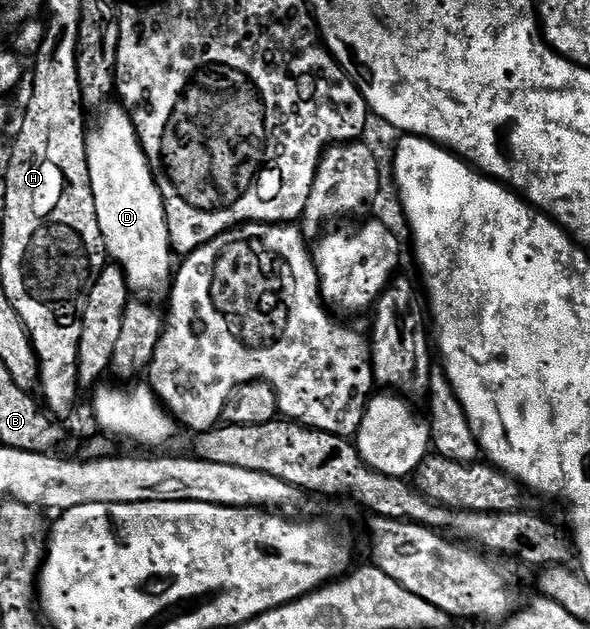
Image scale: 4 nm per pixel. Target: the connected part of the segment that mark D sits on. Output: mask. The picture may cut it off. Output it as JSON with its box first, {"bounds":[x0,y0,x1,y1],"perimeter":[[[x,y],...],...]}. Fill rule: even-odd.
{"bounds":[87,105,173,297],"perimeter":[[[111,105],[100,115],[103,116],[100,117],[99,124],[96,127],[94,124],[87,133],[87,164],[97,209],[97,221],[101,225],[101,237],[107,246],[108,256],[123,268],[127,285],[132,292],[155,297],[151,295],[159,295],[162,291],[164,294],[173,282],[173,248],[163,198],[127,110],[122,105]]]}

